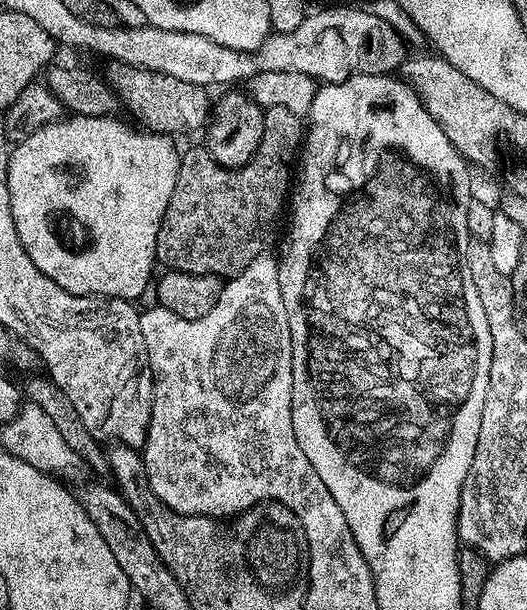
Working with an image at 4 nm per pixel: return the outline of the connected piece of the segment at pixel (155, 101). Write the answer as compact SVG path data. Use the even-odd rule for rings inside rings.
M116 61L108 62L106 66L108 67L107 73L105 72L105 79L117 94L120 104L124 108L127 106L137 119L135 121L146 130L154 131L156 135L180 137L179 135L187 135L190 131L200 130L202 132L208 126L213 110L213 99L207 96L209 94L208 88L189 85L189 81L180 81L178 77L169 77L169 73L157 73L144 67L134 67Z

